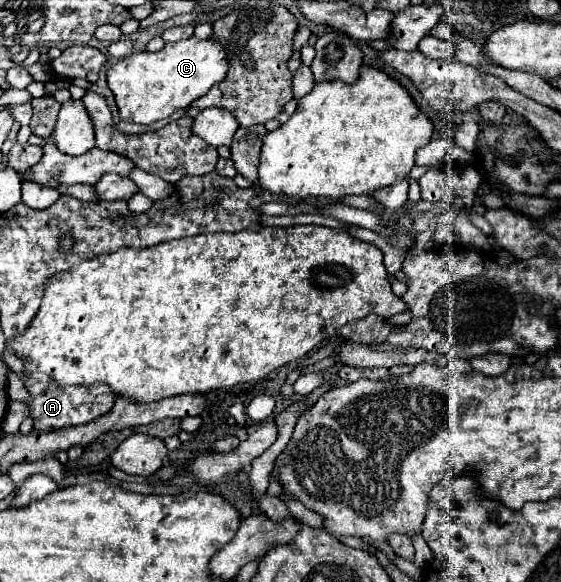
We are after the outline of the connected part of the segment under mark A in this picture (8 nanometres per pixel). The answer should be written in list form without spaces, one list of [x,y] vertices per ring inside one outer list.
[[[25,362],[25,372],[27,372],[27,390],[31,394],[29,410],[31,410],[31,418],[33,418],[33,428],[37,430],[51,430],[51,428],[65,428],[65,426],[79,426],[79,424],[87,424],[91,420],[95,420],[97,416],[103,416],[103,412],[109,412],[113,402],[115,402],[115,394],[105,386],[105,384],[93,384],[91,388],[83,388],[83,386],[57,386],[47,374],[39,372],[33,364]]]

